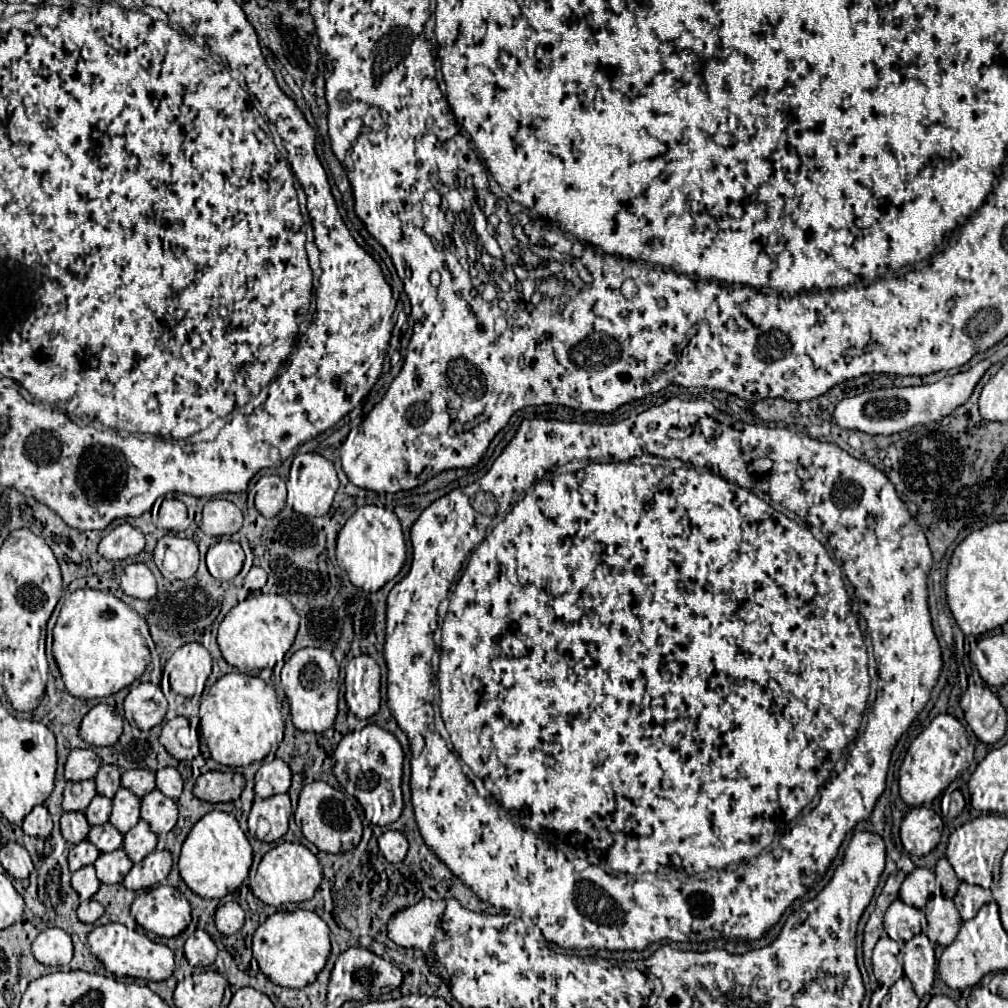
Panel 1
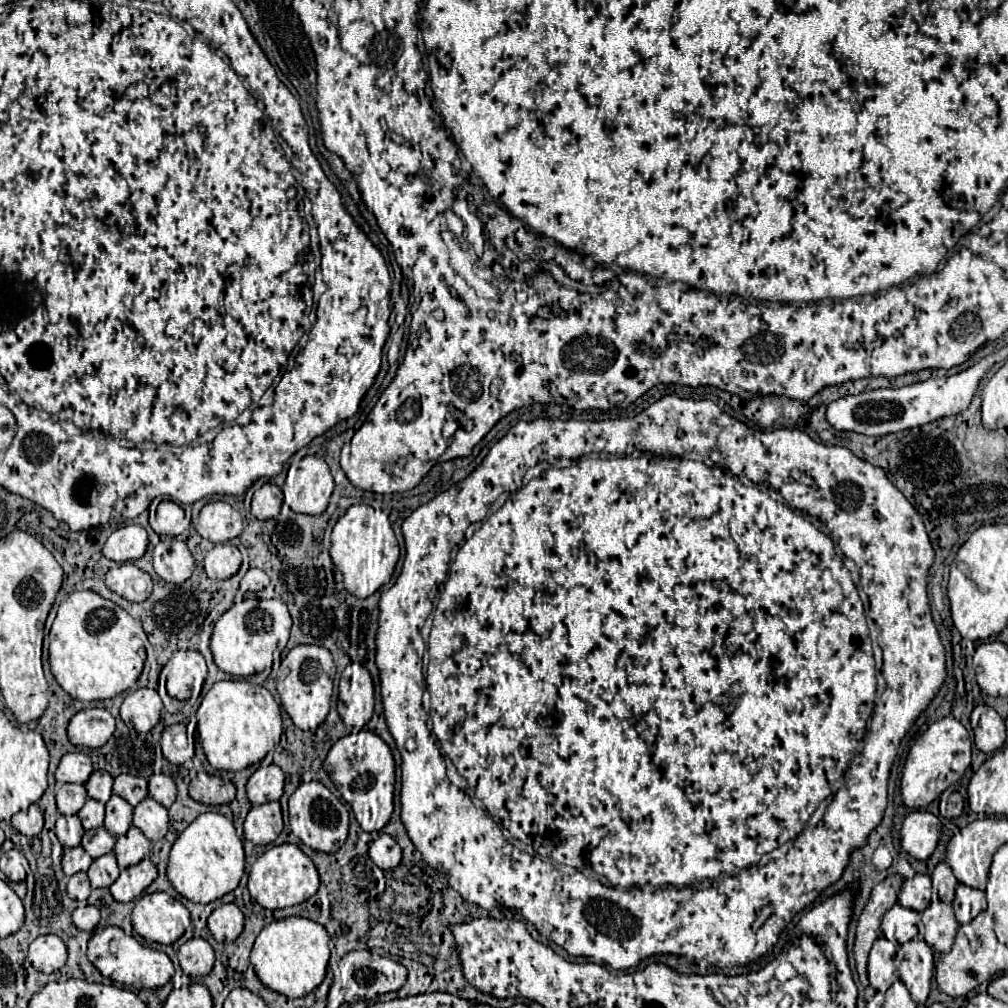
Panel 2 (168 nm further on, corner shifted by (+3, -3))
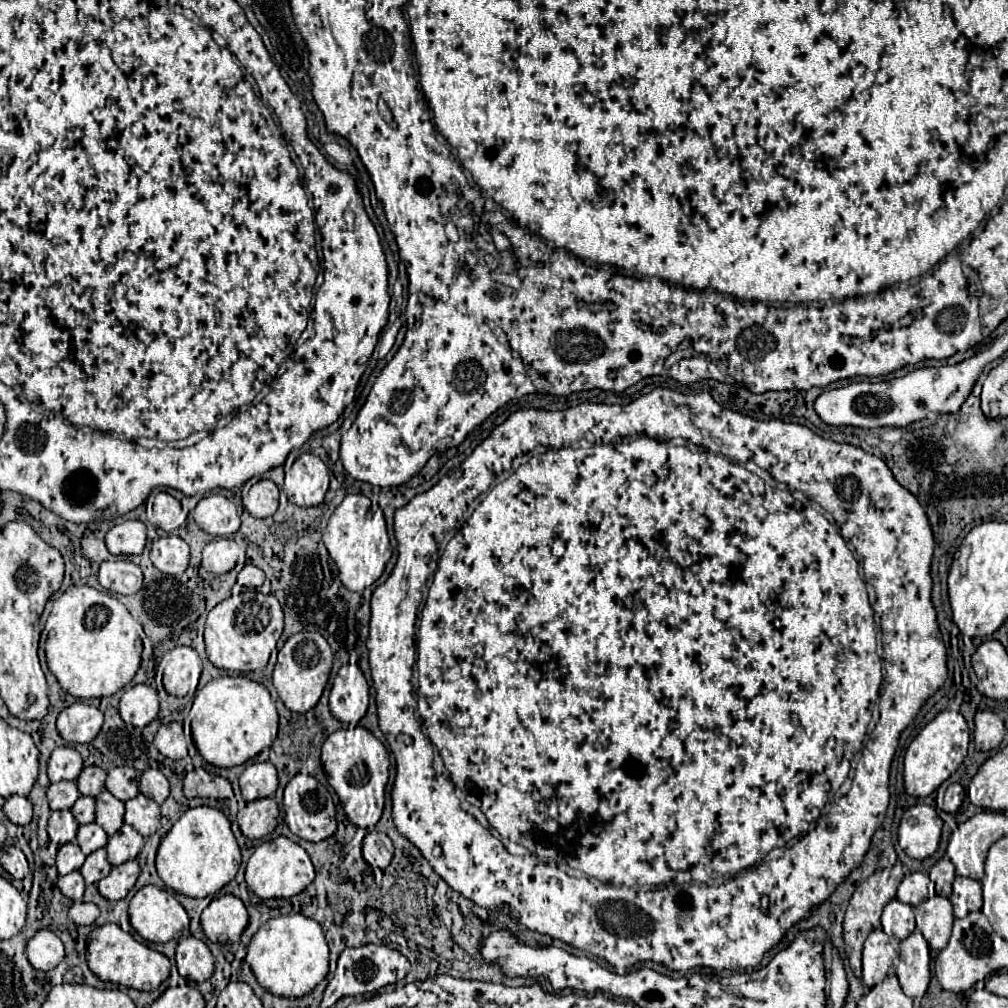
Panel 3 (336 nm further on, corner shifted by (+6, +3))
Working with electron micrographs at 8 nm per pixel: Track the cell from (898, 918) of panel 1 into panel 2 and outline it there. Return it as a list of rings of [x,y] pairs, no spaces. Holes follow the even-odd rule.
[[[898,903],[884,915],[882,919],[882,931],[884,937],[892,943],[906,943],[912,941],[918,935],[918,923],[921,921],[921,914],[906,907],[900,907]]]

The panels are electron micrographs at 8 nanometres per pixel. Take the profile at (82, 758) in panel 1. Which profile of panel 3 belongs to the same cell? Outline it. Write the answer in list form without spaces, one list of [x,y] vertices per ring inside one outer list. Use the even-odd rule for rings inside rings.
[[[57,747],[47,765],[47,775],[51,783],[63,781],[63,779],[77,779],[83,769],[83,759],[73,747]]]

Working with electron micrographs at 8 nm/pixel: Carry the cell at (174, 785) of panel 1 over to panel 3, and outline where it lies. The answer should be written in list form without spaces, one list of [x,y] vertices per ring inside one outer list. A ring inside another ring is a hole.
[[[145,769],[141,773],[141,781],[139,781],[139,791],[153,799],[155,803],[163,803],[169,797],[169,781],[165,779],[165,775],[157,769]]]

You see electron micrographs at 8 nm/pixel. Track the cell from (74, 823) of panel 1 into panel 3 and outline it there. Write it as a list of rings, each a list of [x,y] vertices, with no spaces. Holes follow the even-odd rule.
[[[53,811],[51,817],[49,817],[49,827],[47,827],[47,833],[49,833],[49,839],[57,845],[65,845],[65,843],[71,843],[77,835],[77,821],[75,817],[71,815],[71,811]]]

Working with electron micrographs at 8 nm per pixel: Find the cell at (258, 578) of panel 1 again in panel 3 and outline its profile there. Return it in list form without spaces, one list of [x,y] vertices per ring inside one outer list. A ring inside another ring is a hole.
[[[247,563],[237,575],[236,584],[246,588],[257,588],[265,580],[265,573],[255,565]]]

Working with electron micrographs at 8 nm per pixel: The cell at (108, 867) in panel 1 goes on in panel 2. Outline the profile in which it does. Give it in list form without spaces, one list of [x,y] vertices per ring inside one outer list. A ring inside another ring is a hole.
[[[108,853],[108,855],[94,859],[88,869],[88,879],[90,879],[92,889],[110,887],[118,879],[118,875],[120,875],[120,869],[118,869],[114,853]]]

